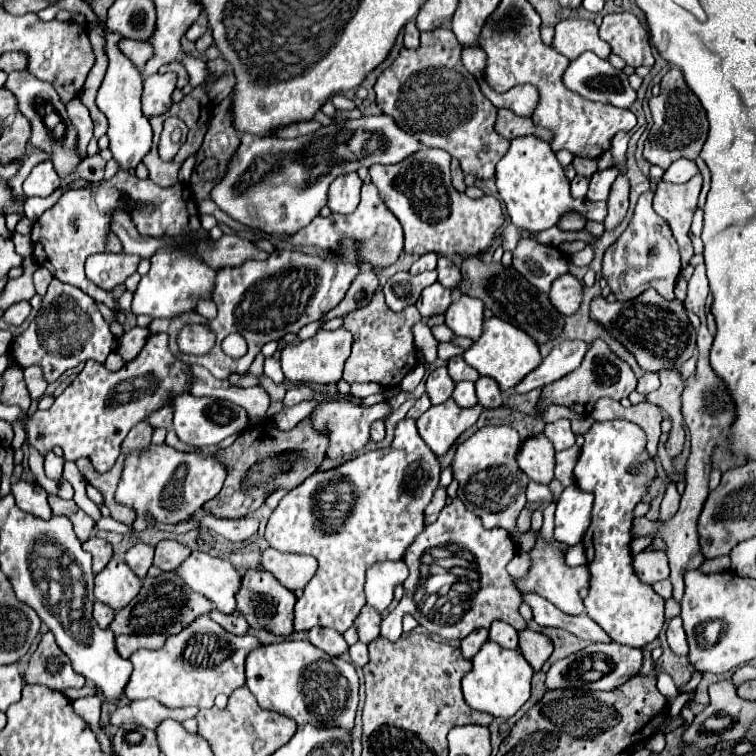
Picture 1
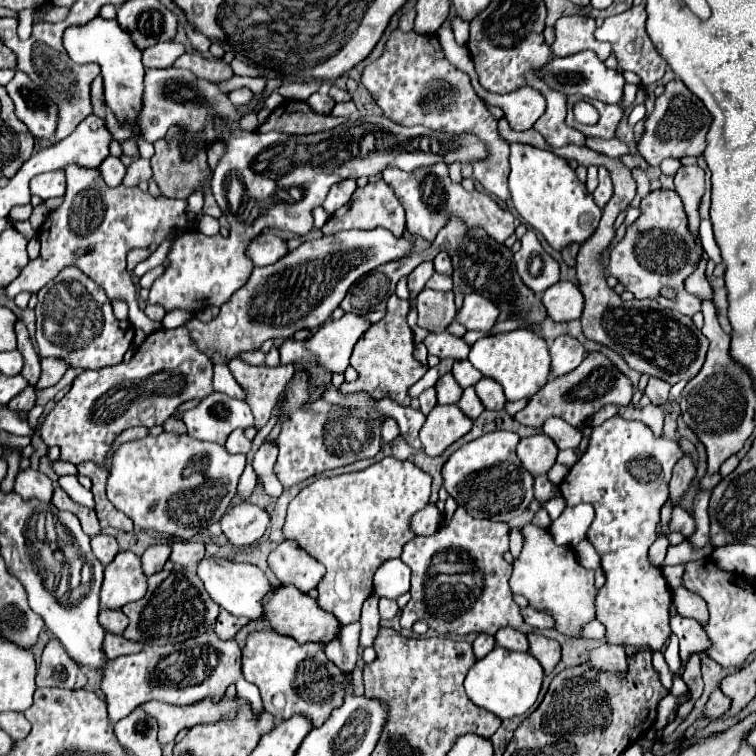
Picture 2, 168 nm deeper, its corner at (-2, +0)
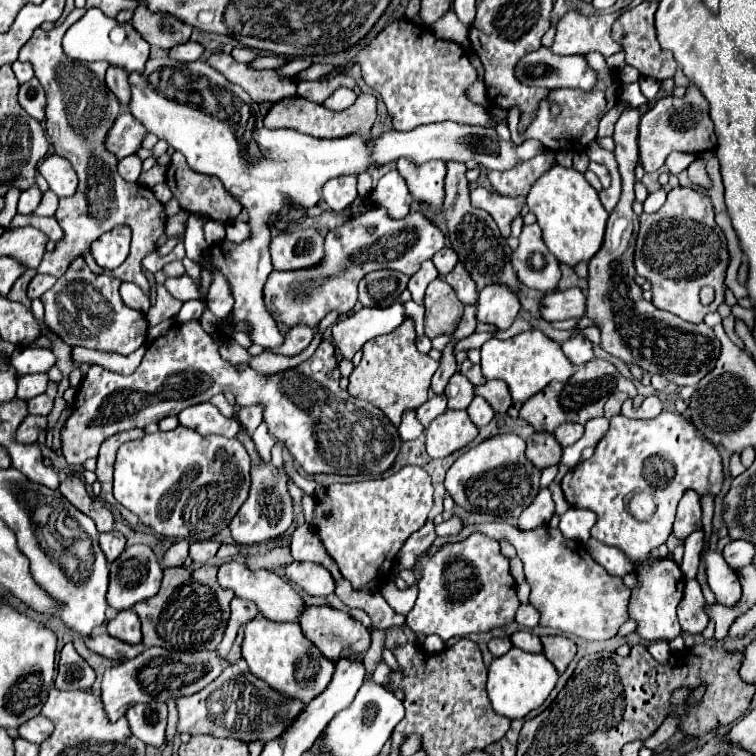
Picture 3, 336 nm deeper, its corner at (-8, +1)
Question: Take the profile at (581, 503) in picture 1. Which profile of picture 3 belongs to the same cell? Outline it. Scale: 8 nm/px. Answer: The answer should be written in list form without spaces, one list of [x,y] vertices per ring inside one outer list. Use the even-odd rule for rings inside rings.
[[[570,508],[564,516],[560,516],[560,532],[568,540],[576,540],[586,544],[590,540],[590,530],[596,522],[596,514],[590,510],[580,510],[580,508]]]

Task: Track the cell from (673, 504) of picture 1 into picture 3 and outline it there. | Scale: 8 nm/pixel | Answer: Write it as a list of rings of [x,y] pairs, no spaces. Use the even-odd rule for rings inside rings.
[[[712,550],[704,552],[704,564],[706,564],[706,572],[708,572],[708,584],[712,588],[712,592],[716,594],[718,602],[724,606],[734,606],[740,596],[740,582],[736,578],[736,570],[732,570],[732,566],[728,566],[722,558],[722,554],[716,554]]]

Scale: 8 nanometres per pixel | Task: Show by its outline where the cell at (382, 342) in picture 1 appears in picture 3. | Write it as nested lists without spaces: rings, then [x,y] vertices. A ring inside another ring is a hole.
[[[406,318],[406,322],[392,334],[384,334],[366,342],[362,350],[364,356],[350,374],[348,392],[378,406],[392,420],[392,424],[398,426],[404,410],[416,410],[426,402],[430,378],[436,372],[438,362],[428,354],[420,354],[416,350],[416,332],[412,318]]]

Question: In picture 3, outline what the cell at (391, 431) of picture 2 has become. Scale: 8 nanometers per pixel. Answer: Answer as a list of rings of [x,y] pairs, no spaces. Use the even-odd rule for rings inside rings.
[[[406,410],[406,412],[404,412],[402,424],[400,424],[398,432],[400,432],[400,438],[402,438],[402,440],[416,440],[416,438],[422,436],[424,426],[422,426],[420,420],[416,418],[416,412],[414,412],[414,410]]]

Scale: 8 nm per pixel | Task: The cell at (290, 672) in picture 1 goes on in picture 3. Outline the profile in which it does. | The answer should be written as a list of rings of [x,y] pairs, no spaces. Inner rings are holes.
[[[256,616],[244,626],[242,658],[248,662],[254,676],[268,682],[274,690],[302,702],[314,700],[328,686],[334,674],[334,664],[320,654],[320,650],[302,634],[298,624],[280,624],[264,616]]]

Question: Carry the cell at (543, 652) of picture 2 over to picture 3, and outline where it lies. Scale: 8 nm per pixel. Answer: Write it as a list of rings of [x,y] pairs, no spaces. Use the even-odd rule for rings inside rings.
[[[542,636],[540,640],[544,644],[544,656],[556,666],[558,674],[564,674],[564,670],[576,656],[574,640],[564,636]]]

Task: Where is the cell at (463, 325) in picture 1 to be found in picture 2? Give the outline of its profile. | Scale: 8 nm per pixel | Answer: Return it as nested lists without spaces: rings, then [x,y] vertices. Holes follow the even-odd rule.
[[[470,293],[464,297],[462,309],[456,313],[456,321],[464,325],[468,331],[486,333],[498,319],[498,307],[484,299],[478,293]]]

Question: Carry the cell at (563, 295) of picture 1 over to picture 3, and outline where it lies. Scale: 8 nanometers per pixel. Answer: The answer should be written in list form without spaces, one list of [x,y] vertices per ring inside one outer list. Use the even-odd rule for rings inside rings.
[[[568,288],[568,290],[556,290],[550,294],[544,294],[540,316],[546,322],[556,320],[568,320],[568,318],[580,318],[586,312],[586,296],[580,288]]]

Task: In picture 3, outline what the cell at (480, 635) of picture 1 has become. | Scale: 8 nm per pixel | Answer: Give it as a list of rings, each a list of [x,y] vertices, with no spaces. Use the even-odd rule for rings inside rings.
[[[504,636],[504,638],[492,638],[488,642],[488,648],[490,648],[492,656],[498,658],[498,656],[504,656],[512,648],[512,640],[508,636]]]

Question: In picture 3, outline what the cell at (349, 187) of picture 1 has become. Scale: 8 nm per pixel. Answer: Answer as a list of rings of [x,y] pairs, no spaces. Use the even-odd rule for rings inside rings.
[[[356,176],[332,178],[332,182],[326,182],[324,184],[322,198],[324,198],[324,202],[334,212],[342,212],[342,210],[350,208],[352,202],[358,198],[358,192],[356,192]]]

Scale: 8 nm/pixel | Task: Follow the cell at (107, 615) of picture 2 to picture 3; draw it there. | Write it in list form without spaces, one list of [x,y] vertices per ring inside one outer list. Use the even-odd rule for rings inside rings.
[[[122,610],[114,620],[108,622],[106,632],[122,642],[128,644],[140,644],[142,642],[142,630],[140,630],[140,620],[134,610]]]

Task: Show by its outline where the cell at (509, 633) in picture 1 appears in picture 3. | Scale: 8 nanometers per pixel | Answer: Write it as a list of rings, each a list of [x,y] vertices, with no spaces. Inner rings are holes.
[[[518,630],[518,632],[514,632],[512,636],[510,636],[510,640],[512,640],[512,644],[516,646],[516,648],[520,648],[520,650],[526,650],[526,652],[542,652],[542,642],[540,642],[540,638],[536,636],[536,634],[532,634],[532,632],[528,632],[528,630]]]

